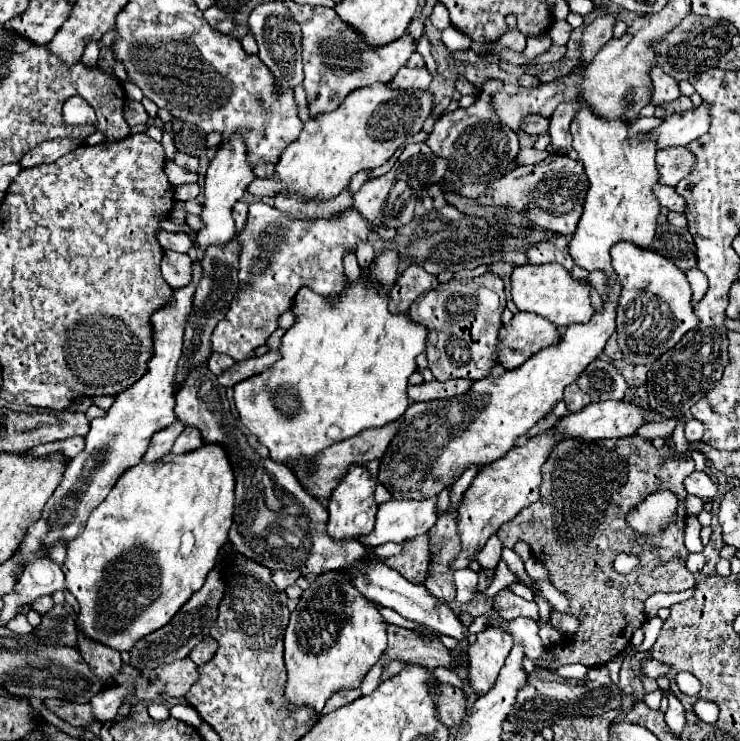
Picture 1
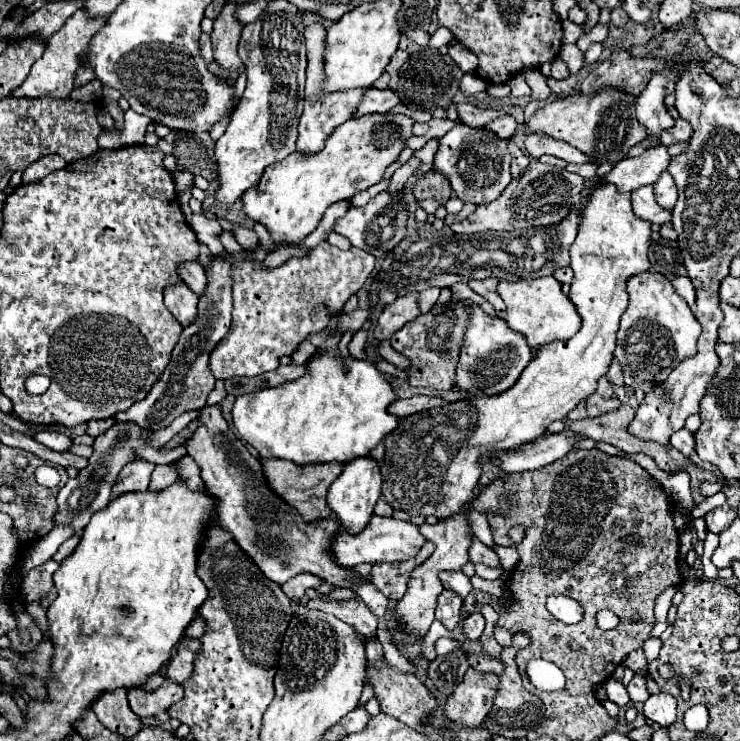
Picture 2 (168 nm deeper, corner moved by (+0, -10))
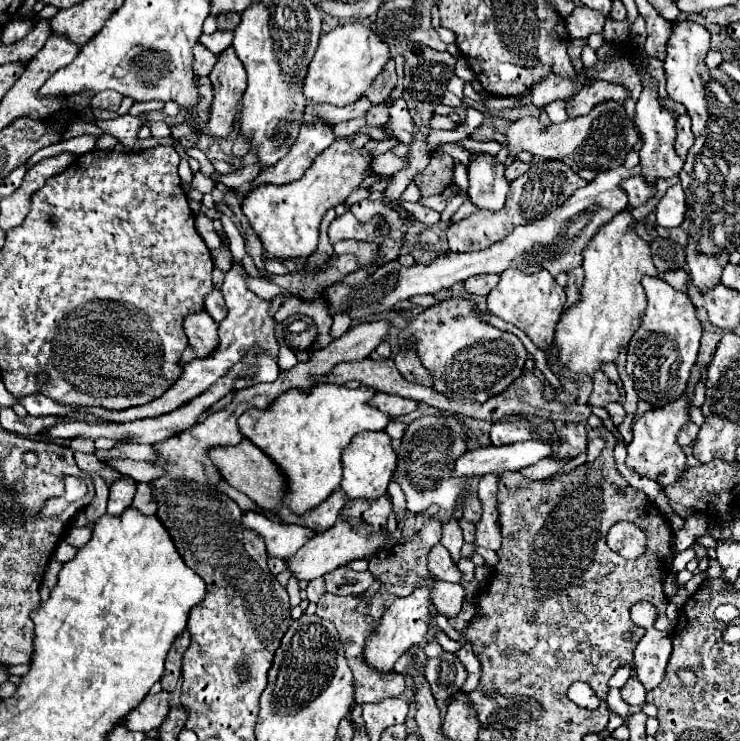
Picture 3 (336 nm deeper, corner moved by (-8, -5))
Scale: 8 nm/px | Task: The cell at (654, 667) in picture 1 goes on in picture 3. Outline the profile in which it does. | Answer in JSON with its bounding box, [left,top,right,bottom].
[622,677,646,705]

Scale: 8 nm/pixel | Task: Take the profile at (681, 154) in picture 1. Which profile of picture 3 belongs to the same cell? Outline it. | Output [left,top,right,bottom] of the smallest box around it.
[656,185,686,227]

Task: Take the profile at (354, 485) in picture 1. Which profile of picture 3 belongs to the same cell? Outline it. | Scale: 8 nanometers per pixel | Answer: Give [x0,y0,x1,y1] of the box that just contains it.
[342,431,396,501]

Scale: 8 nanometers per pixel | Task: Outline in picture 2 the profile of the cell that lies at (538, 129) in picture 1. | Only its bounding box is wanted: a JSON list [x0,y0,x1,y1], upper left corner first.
[482,114,520,138]

